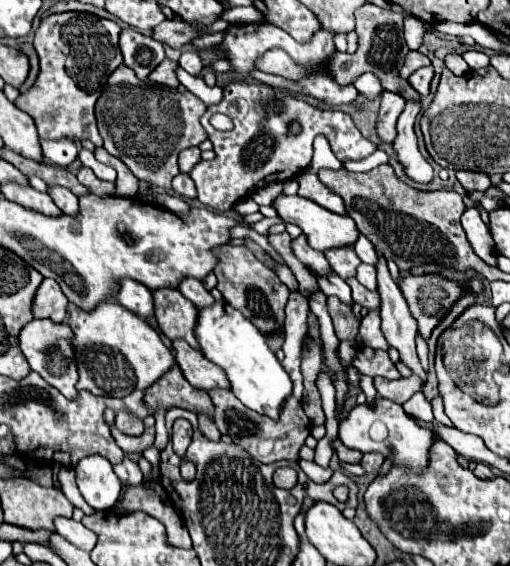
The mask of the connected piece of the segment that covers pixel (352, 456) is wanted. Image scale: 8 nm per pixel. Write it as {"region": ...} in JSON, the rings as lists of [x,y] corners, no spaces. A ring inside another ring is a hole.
{"region":[[[336,439],[332,445],[334,445],[340,461],[344,461],[344,463],[360,463],[360,459],[362,459],[362,453],[360,453],[360,451],[352,451],[352,449],[344,447],[344,445],[340,443],[340,439]]]}

